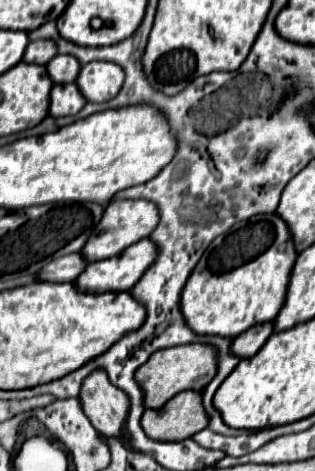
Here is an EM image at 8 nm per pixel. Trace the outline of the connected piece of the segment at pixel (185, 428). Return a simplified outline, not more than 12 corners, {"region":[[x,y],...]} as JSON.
{"region":[[181,391],[141,419],[151,439],[183,441],[207,429],[201,391]]}

